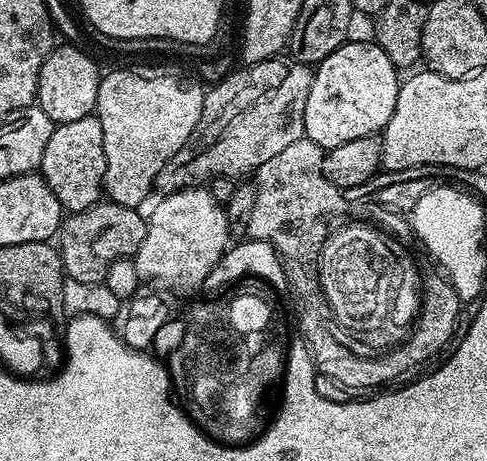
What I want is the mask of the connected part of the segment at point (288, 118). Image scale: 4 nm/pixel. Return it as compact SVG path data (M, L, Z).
M277 55L257 65L245 64L243 68L233 68L230 76L215 82L205 92L202 119L198 119L190 139L158 171L155 188L161 189L161 194L200 187L212 183L208 181L215 177L240 179L252 175L248 173L263 170L290 143L305 140L304 112L313 66Z

